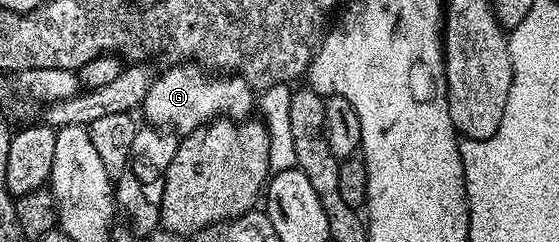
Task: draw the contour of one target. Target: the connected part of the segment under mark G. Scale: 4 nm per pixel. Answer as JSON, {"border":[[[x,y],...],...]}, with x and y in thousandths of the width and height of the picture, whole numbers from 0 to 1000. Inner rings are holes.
{"border":[[[313,260],[297,302],[274,322],[256,421],[259,483],[268,521],[301,525],[329,558],[358,517],[395,488],[438,492],[456,442],[456,376],[422,310],[383,310],[352,260]]]}

